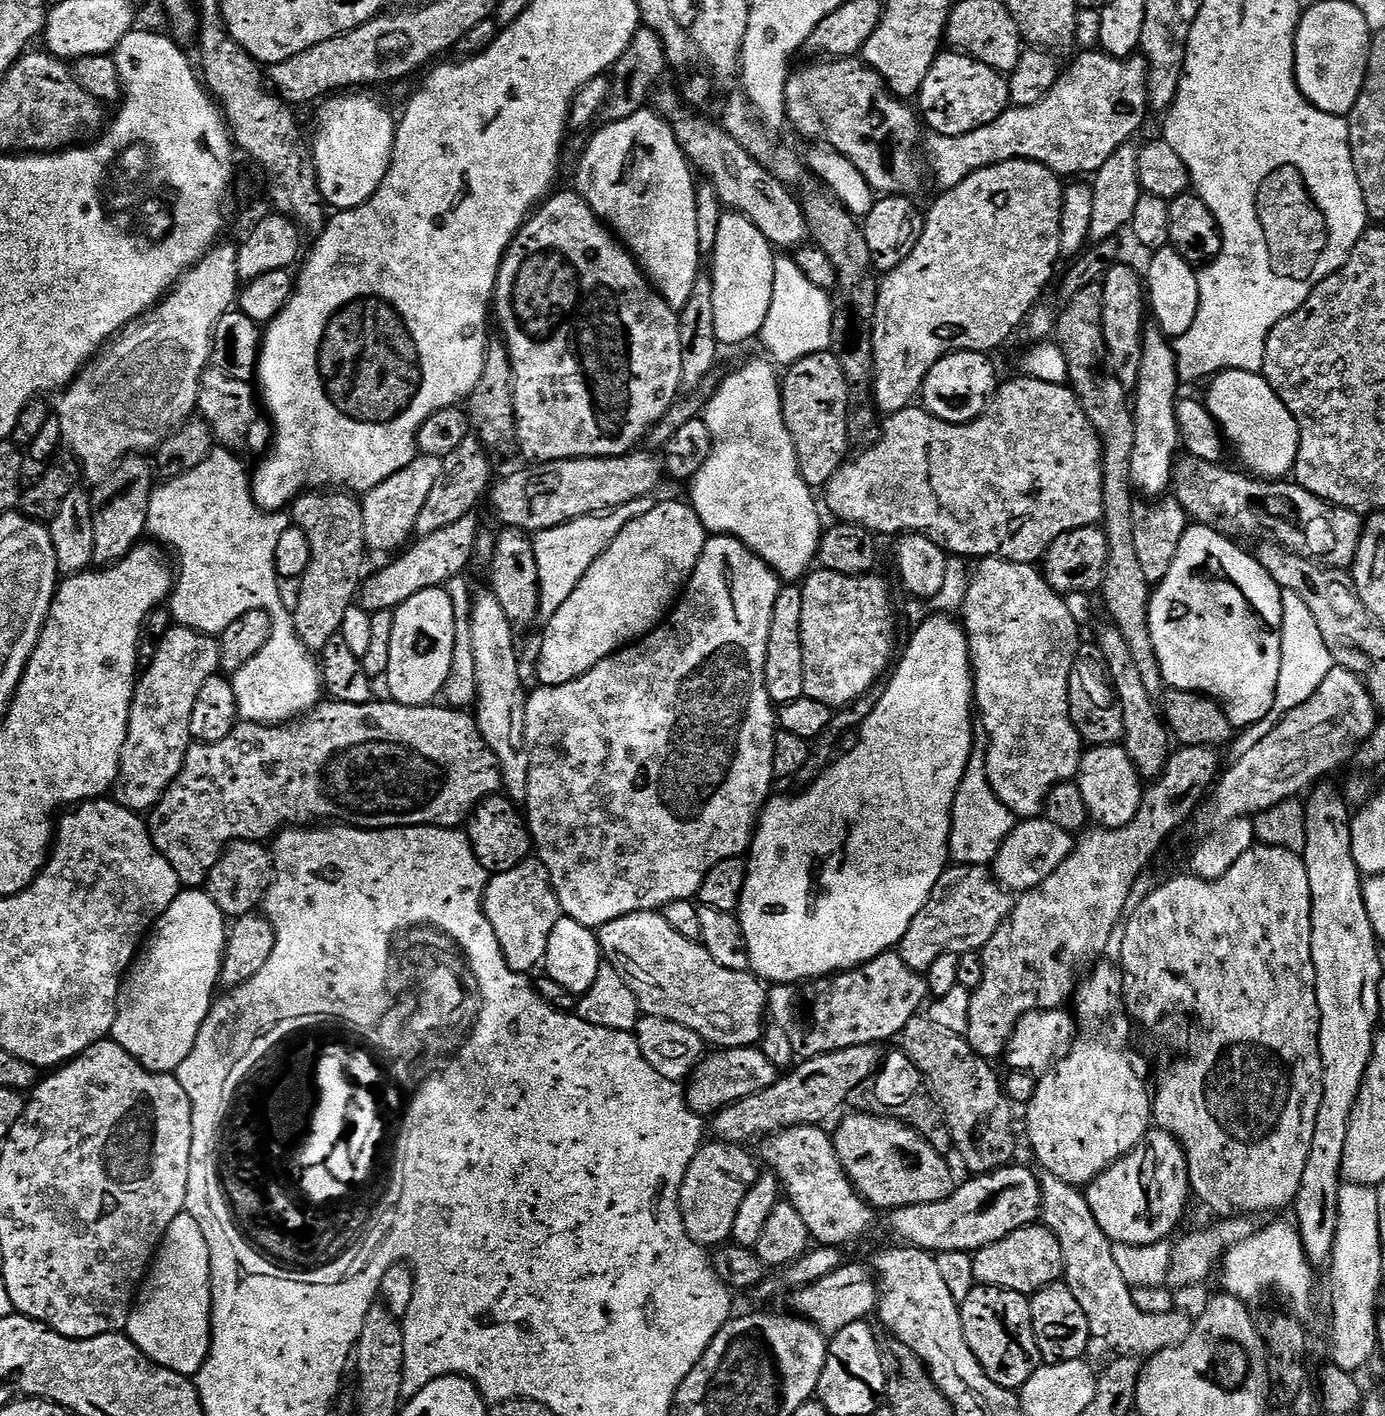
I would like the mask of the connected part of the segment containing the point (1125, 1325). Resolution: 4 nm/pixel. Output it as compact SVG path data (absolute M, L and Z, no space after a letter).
M1040 1176L1040 1214L1043 1227L1058 1238L1064 1255L1064 1275L1068 1288L1078 1298L1078 1306L1088 1319L1093 1337L1113 1348L1121 1357L1151 1358L1157 1352L1183 1344L1188 1337L1190 1319L1183 1310L1170 1314L1142 1314L1134 1306L1132 1288L1122 1278L1114 1262L1113 1243L1098 1226L1088 1205L1088 1197L1077 1185L1067 1184L1057 1176Z

